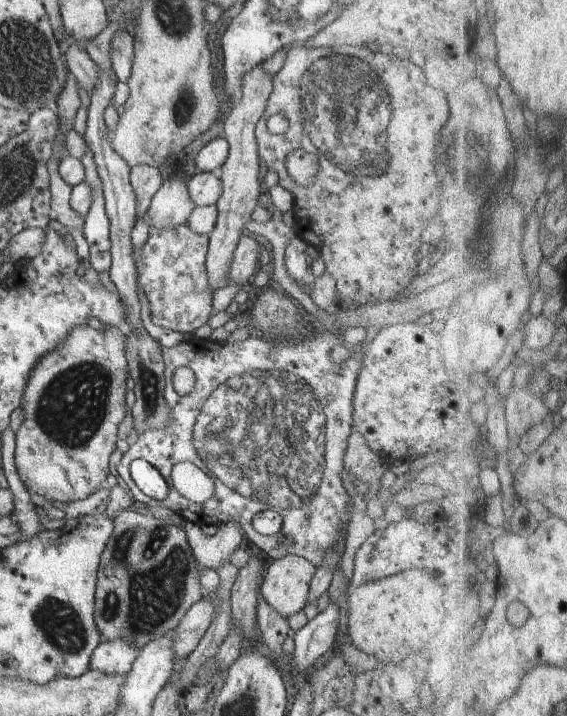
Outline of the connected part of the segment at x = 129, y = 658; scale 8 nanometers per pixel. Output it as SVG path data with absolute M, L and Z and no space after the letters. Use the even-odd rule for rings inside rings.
M124 639L102 640L92 653L89 668L101 670L109 675L126 676L139 652L138 647Z

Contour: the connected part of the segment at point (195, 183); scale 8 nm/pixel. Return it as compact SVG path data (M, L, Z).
M197 171L187 182L190 198L198 207L216 205L223 191L218 172Z

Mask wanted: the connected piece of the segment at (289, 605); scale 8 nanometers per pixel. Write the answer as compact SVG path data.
M290 553L267 562L268 568L260 592L285 619L307 604L310 581L316 567L303 556Z

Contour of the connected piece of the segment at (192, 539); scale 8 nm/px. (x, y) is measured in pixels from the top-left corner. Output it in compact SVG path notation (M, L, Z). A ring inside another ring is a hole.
M230 520L228 523L224 523L219 526L220 530L212 536L207 536L201 532L200 526L195 525L190 521L186 521L186 524L183 527L183 530L186 533L189 545L193 550L193 555L197 560L197 565L199 566L199 578L200 578L200 568L202 569L214 569L226 562L230 562L233 554L238 550L240 544L242 544L242 534L244 533L241 526Z

